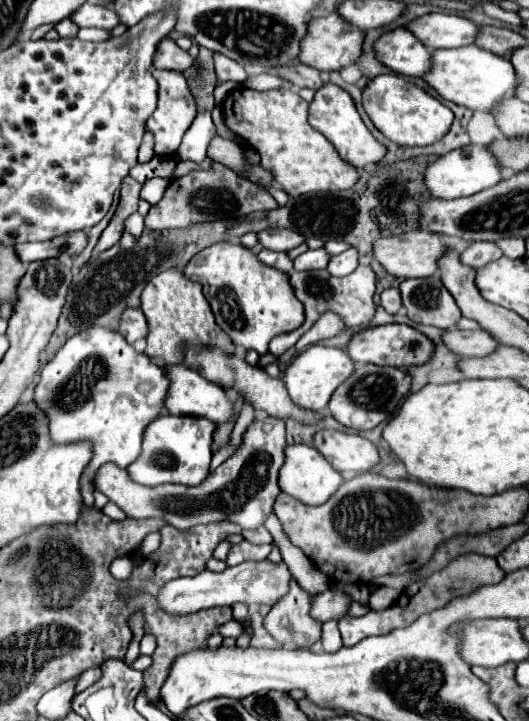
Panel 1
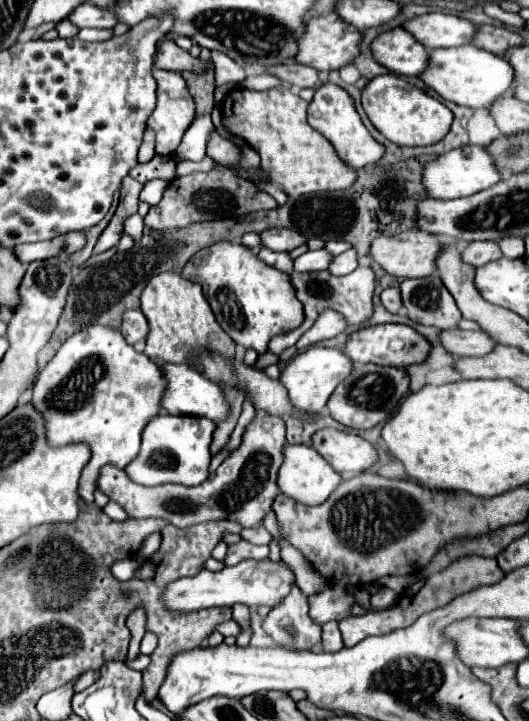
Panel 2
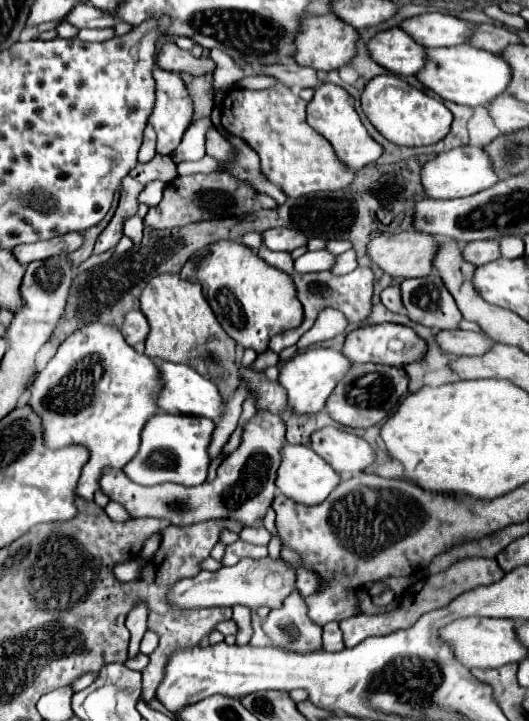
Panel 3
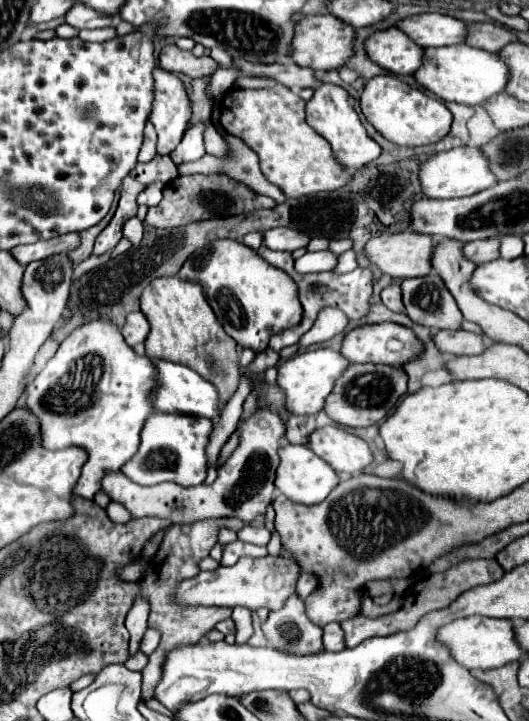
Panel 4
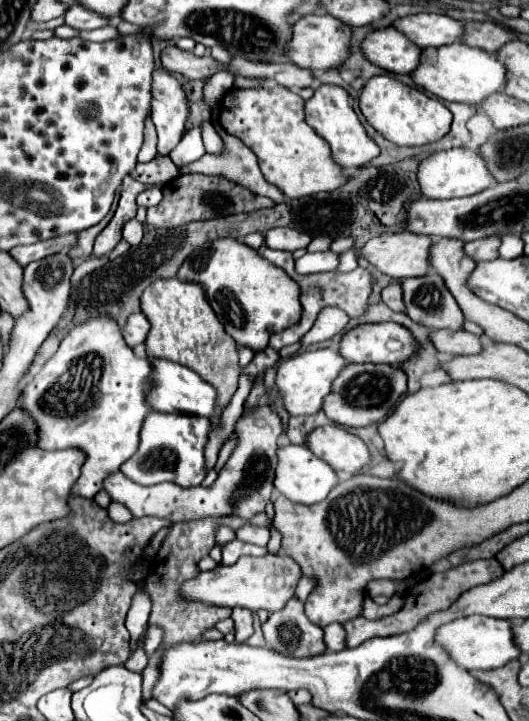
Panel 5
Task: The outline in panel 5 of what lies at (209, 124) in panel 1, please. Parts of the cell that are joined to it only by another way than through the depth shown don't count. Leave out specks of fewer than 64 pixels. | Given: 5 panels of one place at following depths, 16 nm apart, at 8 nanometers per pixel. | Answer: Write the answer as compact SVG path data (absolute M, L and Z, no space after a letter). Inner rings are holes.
M198 124L196 128L184 134L180 144L170 152L170 158L176 166L182 166L198 160L200 156L204 156L204 144L202 144L202 126Z

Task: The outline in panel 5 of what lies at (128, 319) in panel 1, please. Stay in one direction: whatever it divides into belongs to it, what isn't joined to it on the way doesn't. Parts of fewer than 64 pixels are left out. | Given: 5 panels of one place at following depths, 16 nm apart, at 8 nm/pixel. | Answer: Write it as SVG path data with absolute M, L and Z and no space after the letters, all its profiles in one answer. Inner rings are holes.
M136 312L136 314L128 316L128 322L122 328L122 334L124 334L124 340L128 346L136 346L146 340L148 330L150 330L150 324L148 324L146 316L142 312Z

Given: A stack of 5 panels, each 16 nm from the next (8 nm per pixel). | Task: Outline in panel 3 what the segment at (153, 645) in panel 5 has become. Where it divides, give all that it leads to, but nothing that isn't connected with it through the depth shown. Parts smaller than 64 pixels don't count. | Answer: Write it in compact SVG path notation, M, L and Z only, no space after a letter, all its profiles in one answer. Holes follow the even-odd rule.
M148 630L148 632L144 634L144 638L142 638L142 644L140 644L140 652L150 656L150 654L156 650L156 646L158 646L158 634Z

